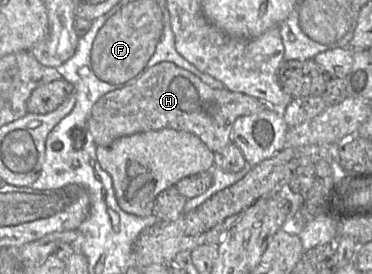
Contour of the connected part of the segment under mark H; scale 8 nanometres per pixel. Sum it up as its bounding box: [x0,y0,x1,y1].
[86,62,266,153]

